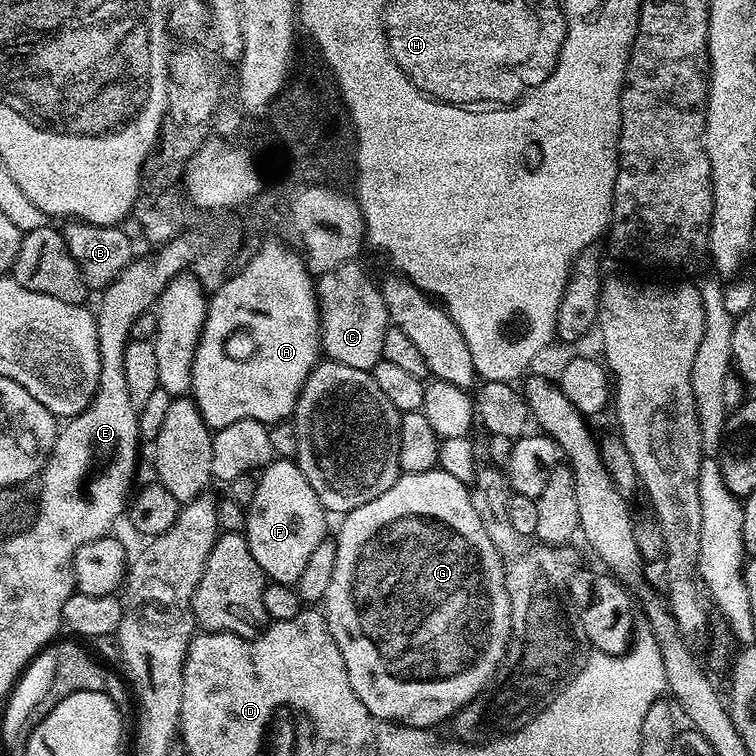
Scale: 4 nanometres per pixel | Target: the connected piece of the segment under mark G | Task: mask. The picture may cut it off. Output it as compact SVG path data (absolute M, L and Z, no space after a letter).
M438 466L425 472L405 472L386 490L386 494L378 494L370 502L358 506L343 517L340 533L334 536L336 541L336 557L334 558L334 576L330 578L330 590L326 590L322 601L324 619L328 621L328 629L342 650L342 662L346 662L346 674L350 674L350 686L354 686L354 694L362 698L362 706L370 710L373 718L380 722L395 722L409 728L435 729L435 724L451 721L456 713L461 712L470 701L487 689L491 679L500 669L502 658L506 654L506 646L510 638L512 623L510 622L510 598L506 590L505 557L490 542L490 534L482 526L482 518L478 518L478 510L474 510L474 502L469 485L458 482L451 474L446 474Z

